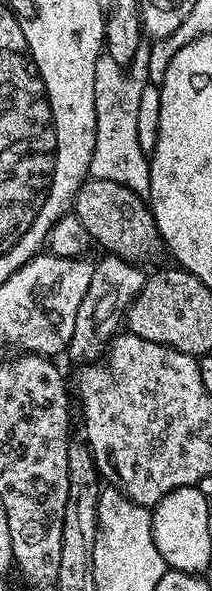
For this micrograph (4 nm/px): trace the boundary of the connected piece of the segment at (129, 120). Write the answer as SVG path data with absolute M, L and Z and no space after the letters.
M102 53L95 64L95 110L96 110L96 147L93 149L92 162L89 165L90 175L101 181L111 180L115 183L123 183L140 194L148 193L150 186L148 155L139 144L137 134L137 112L134 105L125 96L126 85L122 67L107 53Z

